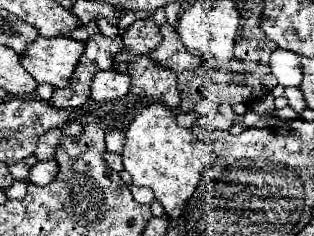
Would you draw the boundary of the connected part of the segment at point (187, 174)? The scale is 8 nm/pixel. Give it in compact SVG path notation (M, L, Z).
M158 101L146 105L128 125L122 157L124 169L130 173L132 183L150 187L170 217L178 217L182 213L182 207L192 197L202 171L216 161L216 153L210 145L196 139L190 129L176 125L172 111Z

